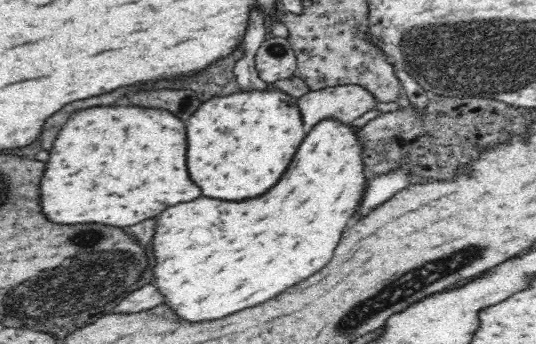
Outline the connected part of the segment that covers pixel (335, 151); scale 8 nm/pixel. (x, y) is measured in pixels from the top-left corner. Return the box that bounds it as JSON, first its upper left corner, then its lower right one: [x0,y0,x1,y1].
[153,118,367,322]

